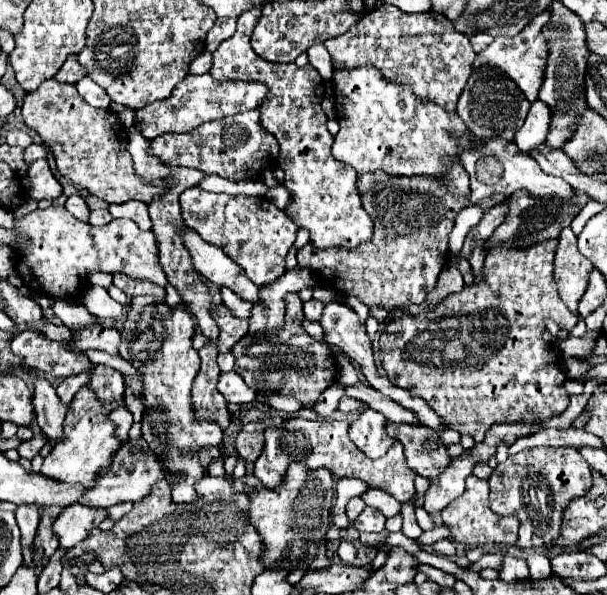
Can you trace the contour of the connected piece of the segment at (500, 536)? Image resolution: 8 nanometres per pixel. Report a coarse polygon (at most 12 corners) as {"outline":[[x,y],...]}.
{"outline":[[474,474],[442,512],[468,548],[514,544],[518,520],[494,514],[488,480]]}

